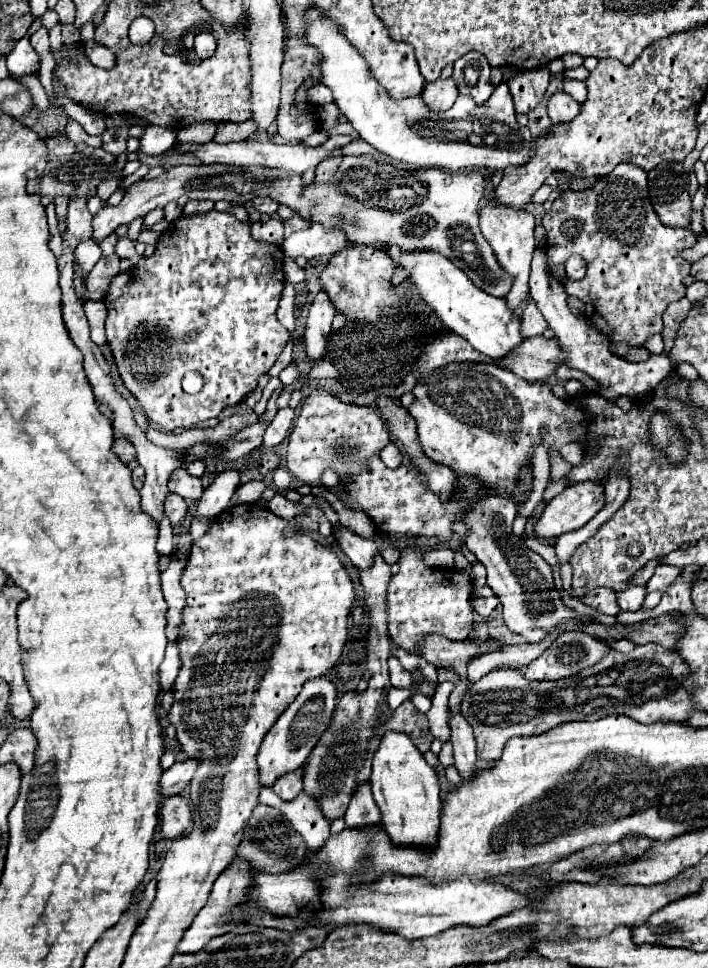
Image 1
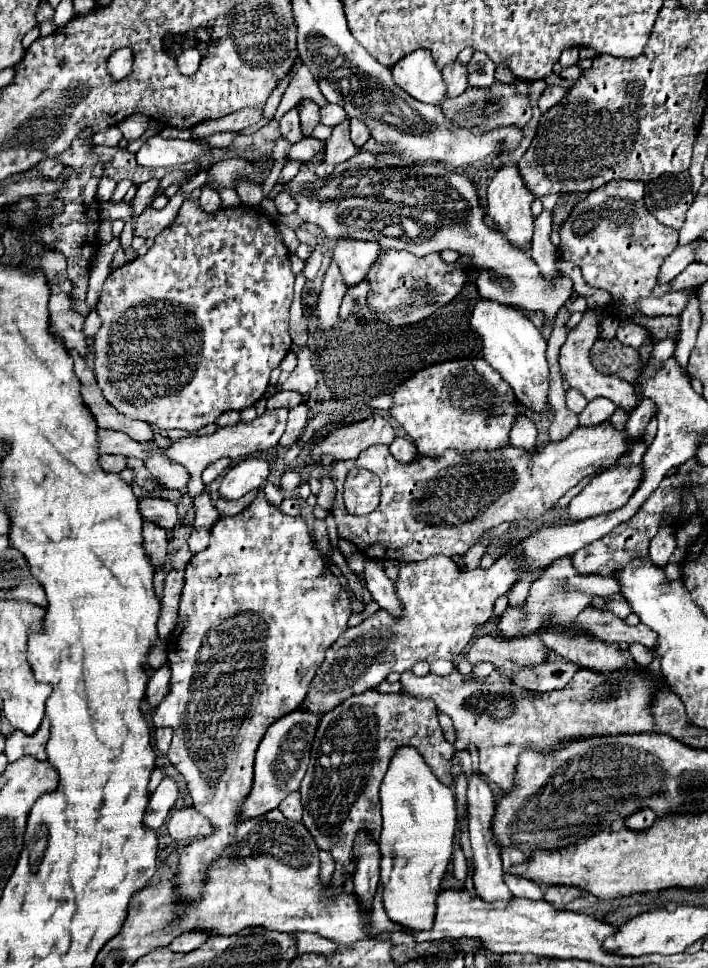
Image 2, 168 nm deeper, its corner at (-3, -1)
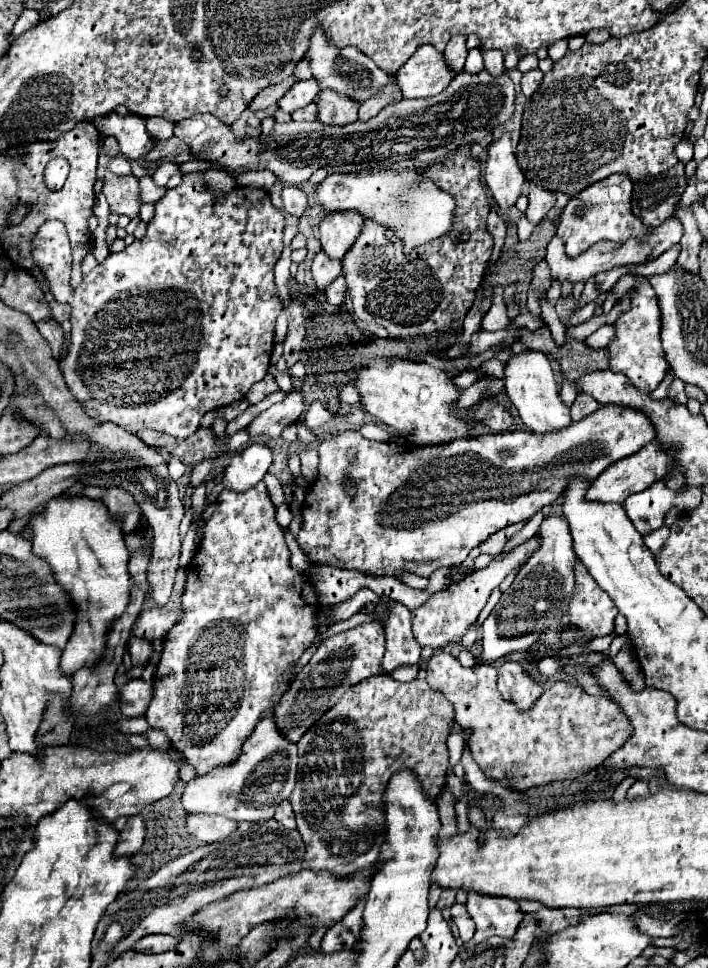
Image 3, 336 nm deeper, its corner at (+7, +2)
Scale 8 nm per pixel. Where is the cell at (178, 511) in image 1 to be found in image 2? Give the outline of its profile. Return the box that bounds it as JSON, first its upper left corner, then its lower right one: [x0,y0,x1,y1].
[140,498,178,530]

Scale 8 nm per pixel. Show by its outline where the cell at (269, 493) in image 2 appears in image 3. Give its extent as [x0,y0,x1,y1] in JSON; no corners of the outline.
[264,473,284,507]

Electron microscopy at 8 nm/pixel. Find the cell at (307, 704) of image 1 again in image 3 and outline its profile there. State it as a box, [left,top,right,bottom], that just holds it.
[182,717,298,821]

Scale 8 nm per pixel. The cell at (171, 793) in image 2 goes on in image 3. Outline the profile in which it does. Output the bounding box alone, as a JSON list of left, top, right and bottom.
[114,815,146,857]

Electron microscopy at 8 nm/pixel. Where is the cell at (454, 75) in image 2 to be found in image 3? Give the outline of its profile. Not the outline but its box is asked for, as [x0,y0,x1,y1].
[444,35,468,73]

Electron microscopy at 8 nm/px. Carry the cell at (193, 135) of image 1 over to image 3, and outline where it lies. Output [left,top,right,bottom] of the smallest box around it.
[248,75,298,111]

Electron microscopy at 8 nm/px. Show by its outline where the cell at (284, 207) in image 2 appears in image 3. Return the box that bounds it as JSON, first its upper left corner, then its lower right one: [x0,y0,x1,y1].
[282,187,308,217]

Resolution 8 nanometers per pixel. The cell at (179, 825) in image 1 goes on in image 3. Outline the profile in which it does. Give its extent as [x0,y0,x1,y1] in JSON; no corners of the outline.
[184,815,238,843]

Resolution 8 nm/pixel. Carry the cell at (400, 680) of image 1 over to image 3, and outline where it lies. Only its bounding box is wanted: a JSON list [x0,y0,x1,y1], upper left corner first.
[428,649,632,791]

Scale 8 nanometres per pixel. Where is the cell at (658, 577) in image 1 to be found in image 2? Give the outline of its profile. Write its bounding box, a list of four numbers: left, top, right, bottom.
[650,528,676,568]

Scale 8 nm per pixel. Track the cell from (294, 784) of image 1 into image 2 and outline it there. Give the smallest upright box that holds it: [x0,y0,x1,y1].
[280,792,302,820]

